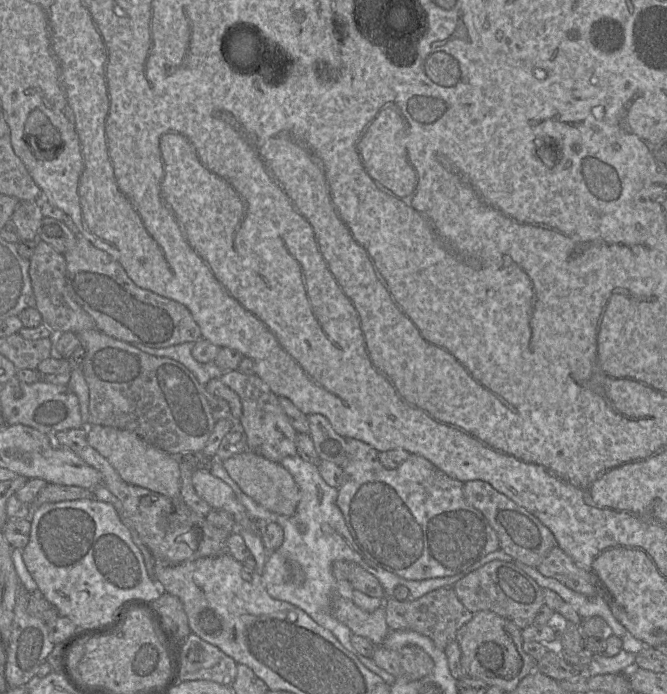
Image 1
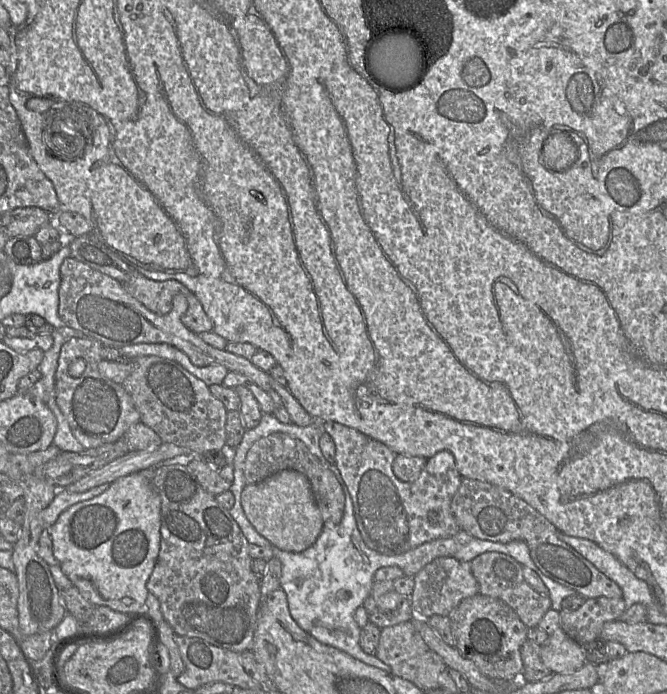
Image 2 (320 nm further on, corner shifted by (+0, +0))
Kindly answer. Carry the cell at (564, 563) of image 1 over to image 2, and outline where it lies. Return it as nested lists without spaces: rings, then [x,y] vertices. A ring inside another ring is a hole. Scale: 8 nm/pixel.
[[[587,598],[575,611],[561,610],[560,627],[573,640],[585,645],[600,638],[606,622],[618,620],[627,609],[622,598]]]

